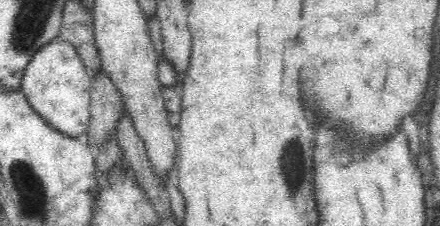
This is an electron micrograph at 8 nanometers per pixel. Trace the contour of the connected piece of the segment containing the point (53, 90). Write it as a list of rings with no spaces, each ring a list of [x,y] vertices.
[[[54,40],[39,49],[24,72],[21,86],[20,92],[33,111],[59,134],[75,138],[88,132],[92,81],[69,43]]]

